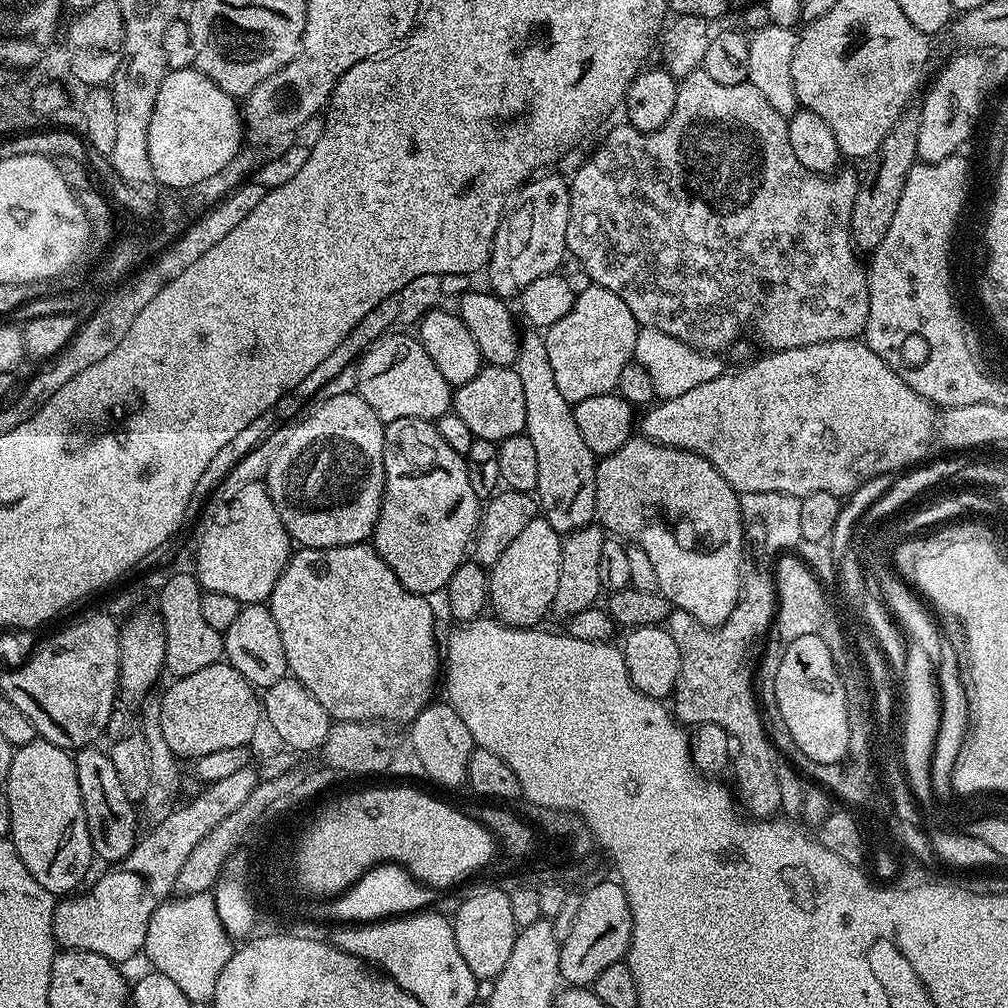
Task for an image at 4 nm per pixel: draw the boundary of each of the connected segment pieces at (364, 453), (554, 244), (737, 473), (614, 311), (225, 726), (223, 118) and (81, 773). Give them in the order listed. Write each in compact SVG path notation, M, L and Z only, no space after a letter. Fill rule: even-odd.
M356 392L350 394L338 394L338 398L320 400L317 408L289 434L284 440L284 445L279 445L274 454L274 460L270 464L266 477L266 487L278 514L282 518L282 526L286 526L289 536L300 548L337 548L347 544L363 544L371 537L376 529L380 507L384 501L384 426L385 421L370 410L370 406Z
M540 174L520 189L510 211L502 220L504 268L512 280L496 280L491 291L501 298L516 298L534 278L551 276L566 260L566 222L570 222L569 181L560 176Z
M831 340L828 343L816 343L810 346L798 346L781 352L769 351L768 356L740 368L737 372L725 371L724 375L710 382L702 382L702 386L694 386L694 390L686 390L686 394L678 394L678 398L660 400L647 409L644 417L639 417L638 428L642 431L643 439L662 444L665 448L681 448L687 452L696 452L706 458L730 482L737 493L746 492L785 492L791 496L802 497L815 492L833 492L844 498L853 493L856 488L878 475L896 474L899 468L911 469L919 465L927 452L931 440L934 440L938 416L935 407L921 397L912 388L906 386L902 378L894 374L884 362L870 350L862 340Z
M589 283L588 288L576 292L576 301L572 308L558 322L554 322L543 333L546 354L550 354L550 367L554 370L554 383L562 398L575 406L586 398L606 396L616 392L616 383L626 365L633 363L636 355L636 343L640 333L640 325L636 323L634 314L630 314L630 306L614 294L614 290L606 290L600 284Z
M221 662L214 666L206 666L203 670L197 670L195 674L186 674L185 676L173 679L172 685L164 692L164 697L158 700L160 705L160 721L162 722L162 735L166 737L166 746L170 746L172 753L177 758L195 758L202 754L214 754L214 750L227 750L230 746L242 746L243 744L251 745L252 735L256 732L256 727L262 724L262 700L258 695L257 689L238 670L234 670L232 665L227 662Z
M195 67L183 68L177 72L169 71L165 75L148 127L150 166L158 185L175 190L194 186L194 182L202 182L202 178L218 174L218 170L225 168L235 156L241 155L240 136L242 140L242 112L237 101L230 94L226 94L226 90L206 78L206 74L196 71Z
M89 746L75 753L76 773L82 794L83 809L86 810L87 830L90 832L92 851L99 859L101 857L110 862L109 864L118 864L129 856L130 850L136 844L138 814L137 811L135 814L134 802L119 781L118 770L115 769L113 760L108 756L107 751L98 749L99 747Z

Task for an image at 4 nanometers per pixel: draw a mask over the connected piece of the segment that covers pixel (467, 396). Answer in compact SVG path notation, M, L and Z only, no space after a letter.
M485 366L480 373L461 388L455 389L452 408L470 426L473 437L478 440L502 441L524 432L526 426L526 398L522 394L522 381L515 367Z

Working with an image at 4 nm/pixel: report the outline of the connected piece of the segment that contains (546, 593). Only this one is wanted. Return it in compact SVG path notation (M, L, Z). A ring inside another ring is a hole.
M537 518L506 546L502 558L491 565L488 572L488 598L491 611L498 617L500 623L508 625L510 628L536 628L539 620L544 615L552 612L554 594L558 594L558 570L562 566L562 536L550 526L550 522L543 518Z

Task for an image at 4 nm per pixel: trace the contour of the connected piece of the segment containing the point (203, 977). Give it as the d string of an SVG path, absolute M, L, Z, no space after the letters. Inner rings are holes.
M204 893L175 897L160 904L151 916L143 951L153 963L153 969L166 974L194 1004L211 1003L215 999L218 977L232 957L234 942L218 918L215 897L211 893Z

